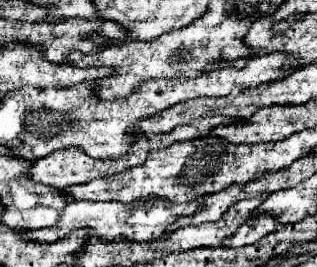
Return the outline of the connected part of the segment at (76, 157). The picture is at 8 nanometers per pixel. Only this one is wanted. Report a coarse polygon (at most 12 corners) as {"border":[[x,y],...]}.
{"border":[[78,146],[36,160],[34,182],[60,190],[116,174]]}

